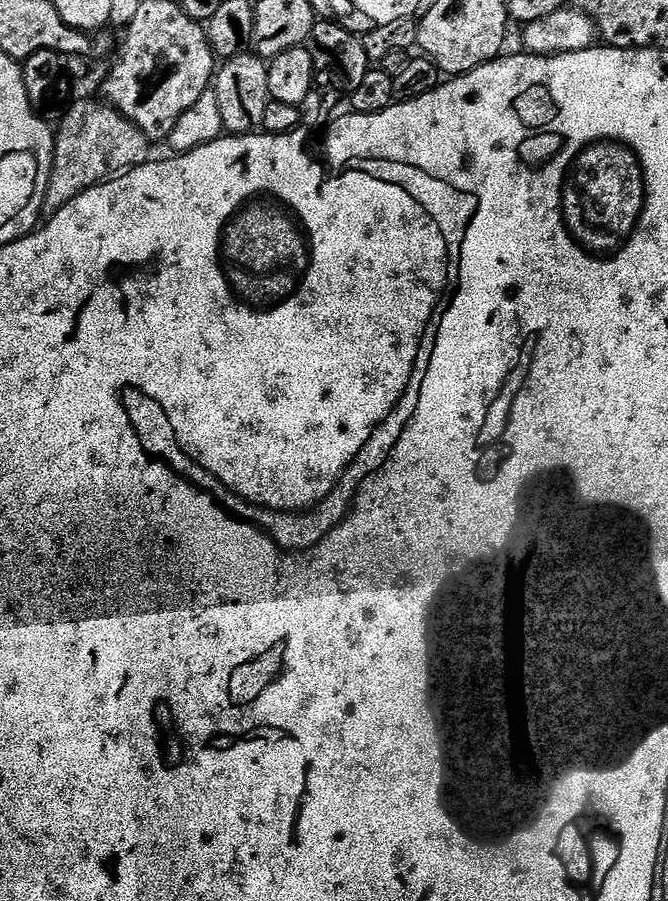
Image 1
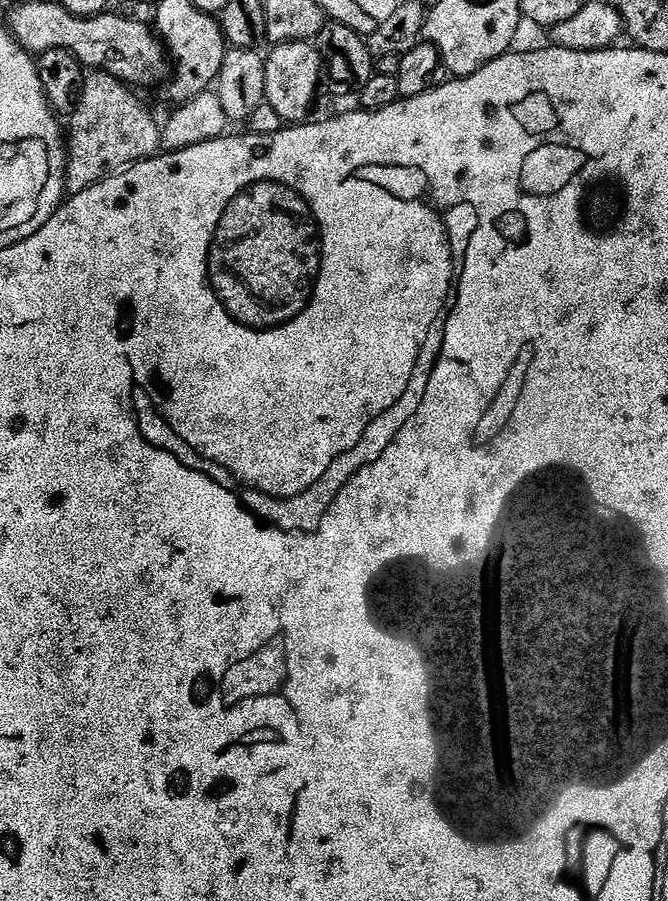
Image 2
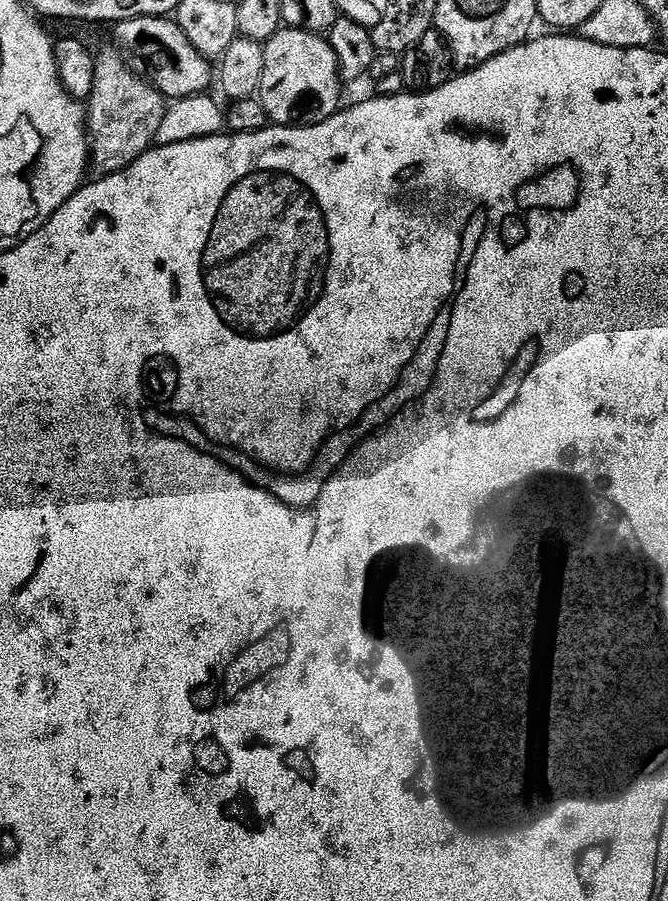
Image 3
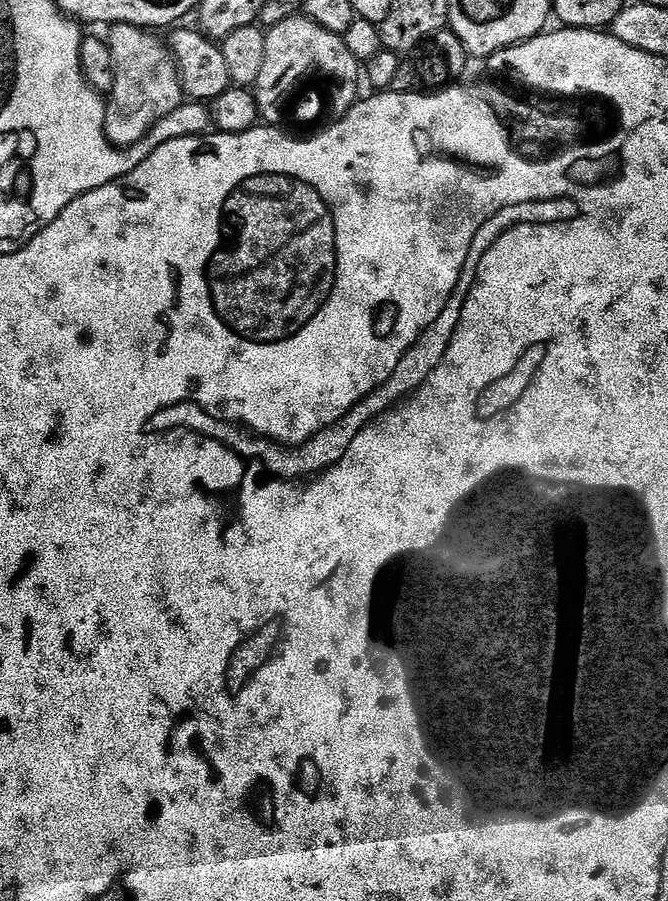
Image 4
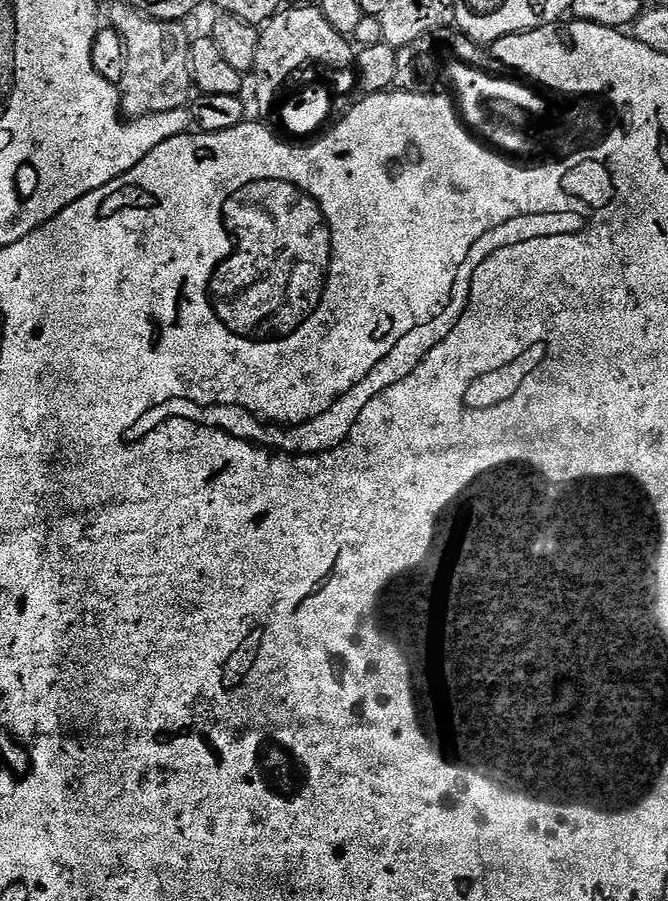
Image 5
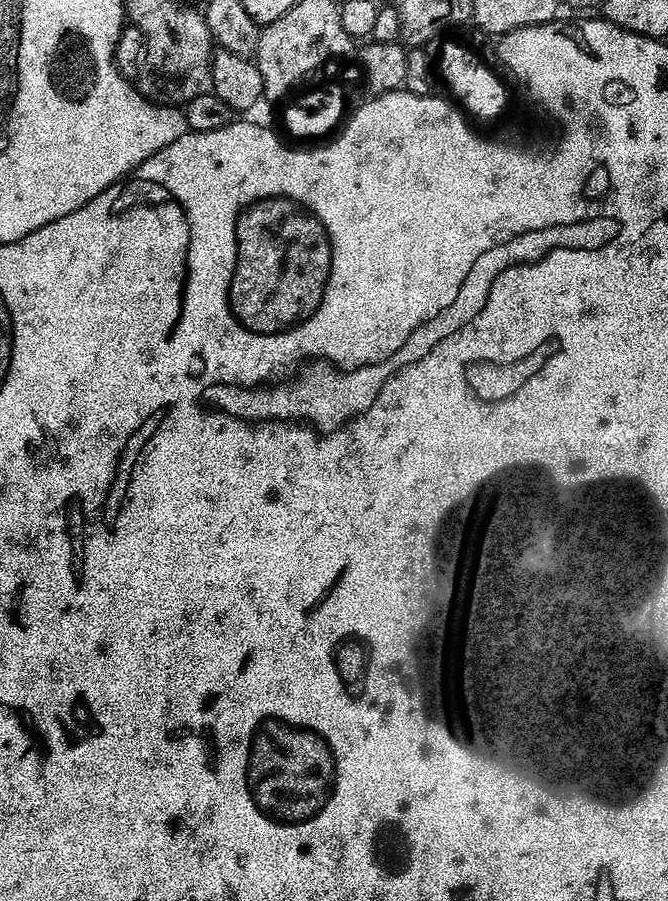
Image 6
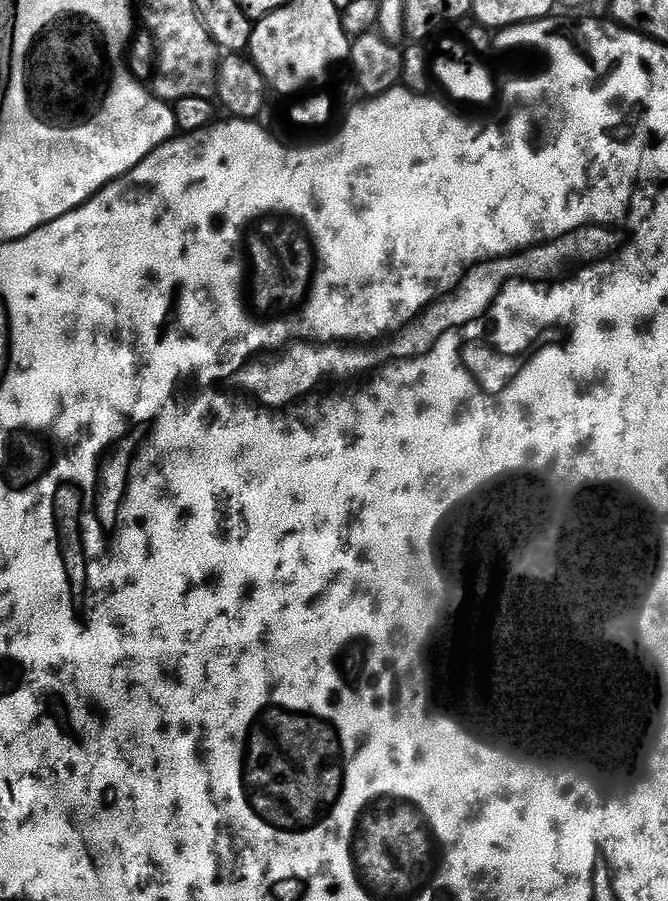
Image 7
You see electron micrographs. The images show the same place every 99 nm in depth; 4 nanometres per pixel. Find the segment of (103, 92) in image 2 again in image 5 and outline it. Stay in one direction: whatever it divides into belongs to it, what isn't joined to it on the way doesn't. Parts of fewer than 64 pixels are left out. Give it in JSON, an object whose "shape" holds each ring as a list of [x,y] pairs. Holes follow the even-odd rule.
{"shape":[[[120,2],[112,8],[112,24],[116,27],[116,32],[118,35],[124,39],[124,52],[128,57],[124,60],[124,77],[121,80],[118,80],[118,87],[120,89],[120,106],[123,112],[123,115],[128,118],[135,118],[138,116],[148,116],[152,112],[179,112],[185,107],[184,104],[193,99],[194,96],[194,81],[192,78],[192,40],[188,32],[183,27],[183,23],[174,21],[174,20],[154,20],[150,16],[144,15],[143,12],[137,10],[137,8],[131,8],[126,2]]]}

